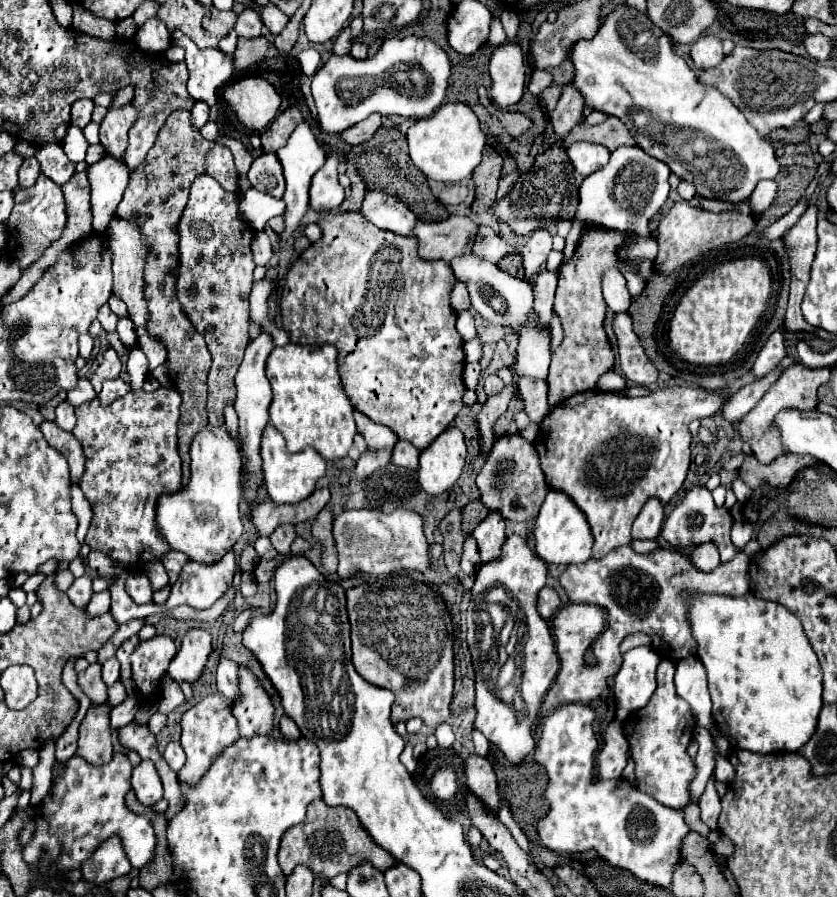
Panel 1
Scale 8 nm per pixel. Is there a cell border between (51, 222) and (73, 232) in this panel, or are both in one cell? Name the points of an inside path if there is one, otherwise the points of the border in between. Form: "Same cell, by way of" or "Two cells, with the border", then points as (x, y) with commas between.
Two cells, with the border (23, 271), (28, 270), (41, 258), (43, 252), (63, 235), (66, 224), (66, 206), (61, 187)

